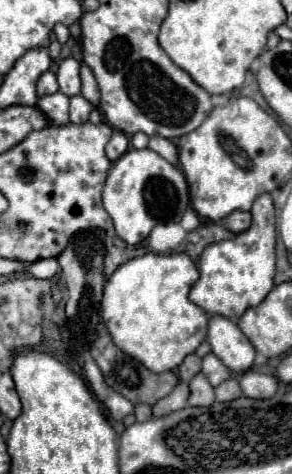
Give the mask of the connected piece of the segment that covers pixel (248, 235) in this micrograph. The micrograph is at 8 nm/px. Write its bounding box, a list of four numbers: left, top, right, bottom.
[189,194,275,320]

